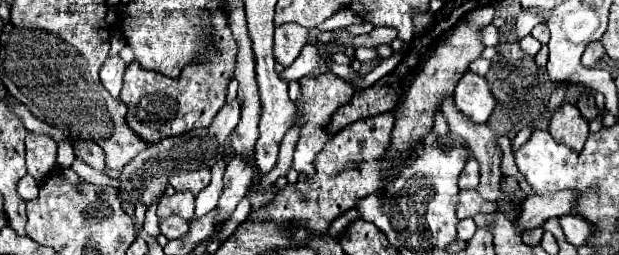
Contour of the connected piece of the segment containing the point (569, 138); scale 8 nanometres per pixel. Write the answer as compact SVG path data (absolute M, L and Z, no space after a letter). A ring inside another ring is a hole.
M562 104L550 118L550 134L558 144L566 144L574 152L580 152L588 140L588 122L576 106Z

